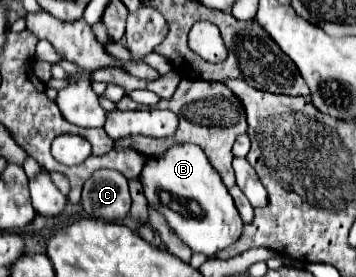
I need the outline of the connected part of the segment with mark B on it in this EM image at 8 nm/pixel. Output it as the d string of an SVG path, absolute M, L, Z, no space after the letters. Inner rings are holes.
M192 144L172 146L162 158L150 158L144 164L140 180L144 184L148 202L166 216L170 228L186 246L190 246L192 252L200 252L212 258L242 236L244 224L234 206L234 200L218 174L214 174L214 168L210 166L206 154L202 154L202 148ZM160 192L168 192L172 196L168 206L160 202Z

